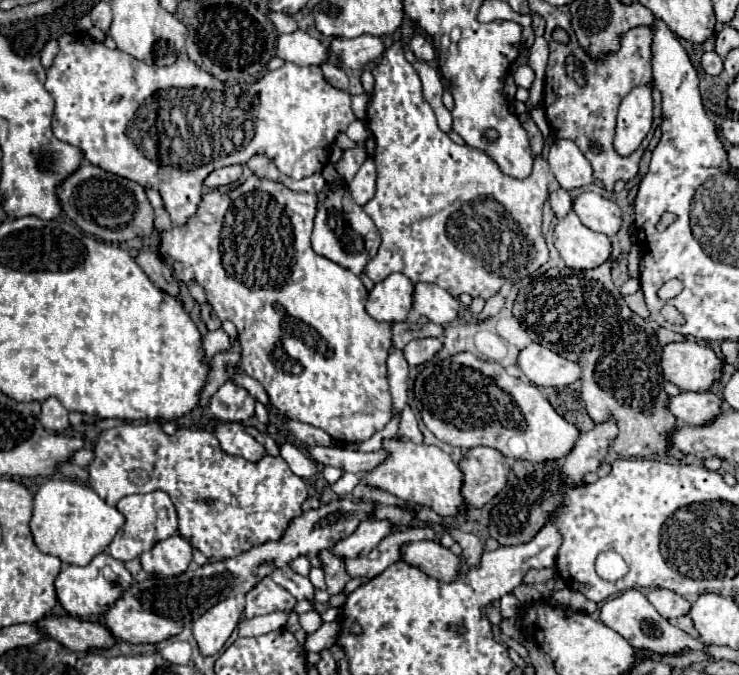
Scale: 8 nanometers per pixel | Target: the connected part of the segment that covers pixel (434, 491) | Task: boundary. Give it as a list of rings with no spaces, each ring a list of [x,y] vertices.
[[[402,436],[384,438],[382,450],[388,454],[388,458],[364,474],[366,486],[386,490],[386,492],[398,496],[400,500],[406,500],[412,504],[428,506],[434,512],[438,512],[440,516],[458,516],[460,514],[458,508],[462,504],[462,496],[460,496],[462,472],[458,470],[458,466],[452,462],[452,458],[446,452],[442,452],[436,446],[414,444],[412,440],[402,438]]]

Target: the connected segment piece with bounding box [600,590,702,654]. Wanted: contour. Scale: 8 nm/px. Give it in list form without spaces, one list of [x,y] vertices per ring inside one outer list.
[[[628,590],[612,600],[606,600],[606,604],[600,610],[600,620],[616,630],[620,636],[624,636],[634,648],[642,648],[642,650],[652,650],[658,654],[674,654],[680,652],[684,648],[696,650],[702,644],[694,638],[690,638],[686,632],[678,630],[676,626],[672,626],[666,618],[662,618],[658,614],[658,610],[648,602],[648,598],[640,592],[640,590]]]

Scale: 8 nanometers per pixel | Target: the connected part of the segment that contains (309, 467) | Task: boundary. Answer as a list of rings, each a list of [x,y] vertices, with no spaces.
[[[282,444],[280,456],[286,460],[290,470],[300,478],[310,478],[316,474],[316,464],[294,444]]]

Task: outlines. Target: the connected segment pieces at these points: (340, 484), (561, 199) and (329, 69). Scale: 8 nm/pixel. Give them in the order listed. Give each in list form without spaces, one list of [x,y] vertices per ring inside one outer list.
[[[344,474],[336,484],[332,484],[332,490],[336,490],[338,496],[348,496],[348,494],[354,490],[356,482],[358,482],[358,480],[356,480],[354,474]]]
[[[562,188],[550,192],[550,194],[548,194],[548,202],[550,202],[550,208],[554,210],[556,218],[562,218],[562,216],[566,216],[566,214],[572,210],[572,198],[570,198],[570,194],[568,194],[566,190],[562,190]]]
[[[326,62],[326,66],[320,66],[322,72],[324,72],[324,78],[334,86],[334,88],[340,88],[340,90],[346,90],[348,88],[348,76],[344,74],[344,70],[336,64],[336,62]]]

